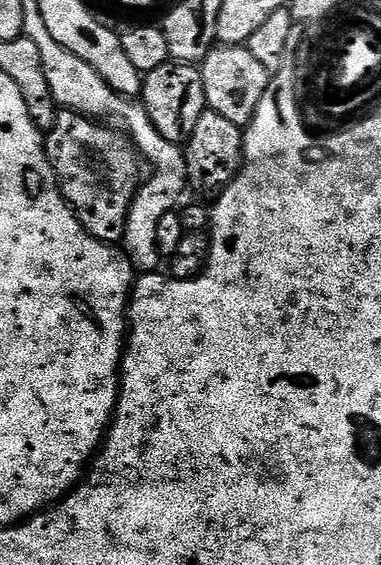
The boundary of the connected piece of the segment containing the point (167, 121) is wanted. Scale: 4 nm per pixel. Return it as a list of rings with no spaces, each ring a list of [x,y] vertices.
[[[173,60],[167,62],[165,66],[156,68],[143,77],[140,101],[152,124],[156,124],[156,132],[160,132],[164,140],[172,140],[179,144],[189,142],[192,132],[196,132],[200,116],[208,108],[201,69],[194,64]]]

